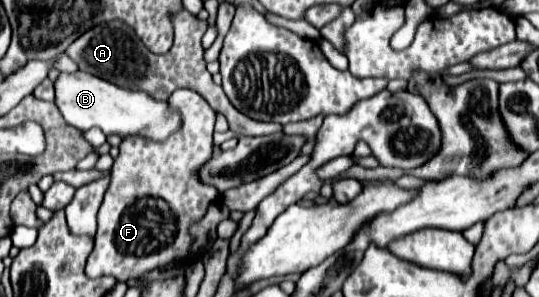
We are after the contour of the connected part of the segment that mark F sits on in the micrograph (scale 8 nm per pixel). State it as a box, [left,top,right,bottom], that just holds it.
[86,89,220,281]

